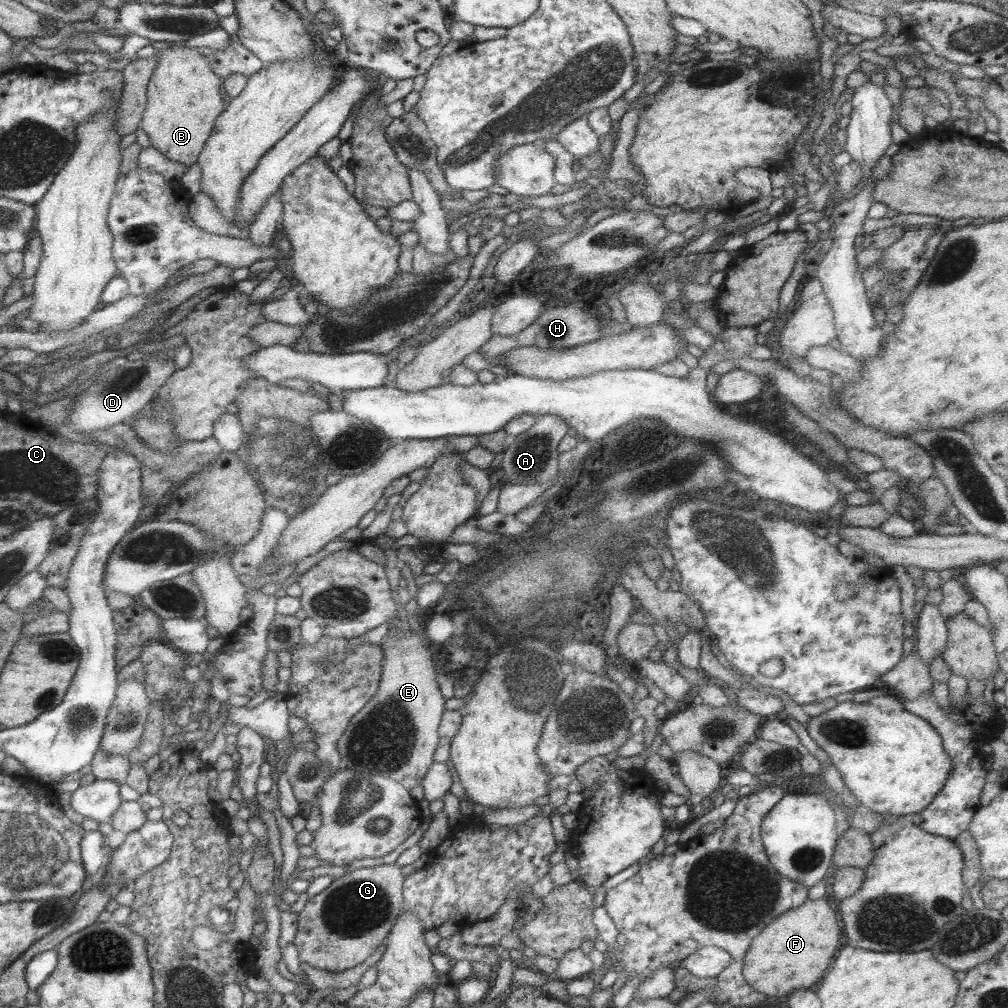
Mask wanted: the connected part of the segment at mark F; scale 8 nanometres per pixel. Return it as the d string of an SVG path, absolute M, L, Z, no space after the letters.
M826 896L820 900L808 899L798 908L788 910L786 914L780 914L770 926L762 930L762 934L758 934L758 938L754 938L745 956L743 976L752 988L763 992L768 997L788 996L794 989L810 988L814 982L818 982L828 970L830 960L838 948L840 948L840 926L834 911L834 903L828 904Z

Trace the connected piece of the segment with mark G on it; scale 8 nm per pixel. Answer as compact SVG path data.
M396 863L358 868L333 879L323 892L311 897L298 915L298 930L294 944L306 964L332 972L345 972L362 964L376 949L382 949L390 929L403 910L403 867Z

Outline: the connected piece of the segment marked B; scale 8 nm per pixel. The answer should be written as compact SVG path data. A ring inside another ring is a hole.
M183 42L166 49L156 49L155 59L157 65L147 84L147 105L139 127L147 133L155 149L160 150L170 160L181 162L188 168L197 162L199 154L203 151L214 128L216 119L227 108L220 95L220 86L222 86L223 80L214 74L205 54L202 54L198 47L189 48Z

